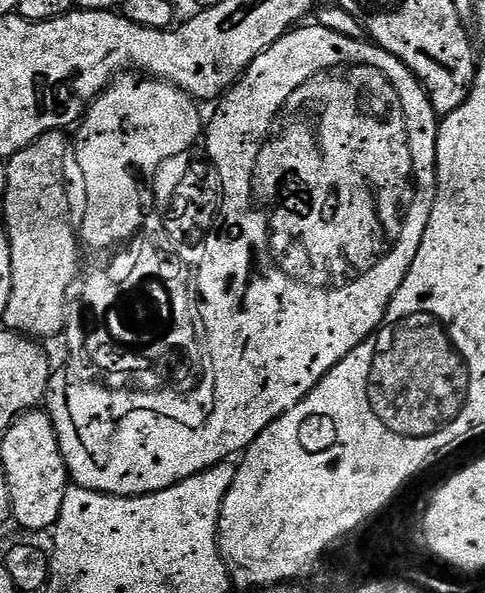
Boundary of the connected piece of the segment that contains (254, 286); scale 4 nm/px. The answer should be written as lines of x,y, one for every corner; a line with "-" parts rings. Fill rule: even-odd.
309,24
298,25
288,34
284,34
245,69
244,74
225,91
223,100
216,103
217,111
203,135
203,142
209,146
209,150
213,150
213,158
221,162
221,174
225,174
225,178
233,178
234,182
233,186
229,186
229,198
225,198
225,214
229,214
229,226
221,226
221,234
217,234
217,238
209,242
209,254
205,254
205,266
201,266
201,287
205,290
205,303
208,304
207,308
203,308
203,313
210,319
225,318
225,339
220,333
211,334
211,340
215,343
213,362
217,362
216,412
205,422
196,422
186,417
180,422
169,422
169,418
164,418
165,414
157,414
157,418
153,418
153,406
149,406
145,398
133,398
133,394
105,394
103,389
93,390
92,387
77,386
76,389
69,390
66,398
63,381
53,378
47,393
47,413
53,421
72,485
100,494
138,498
140,494
154,494
163,488
171,488
203,472
216,462
224,462
248,450
251,443
276,418
300,404
327,376
327,372
335,368
335,364
342,362
359,343
366,342
380,330
389,301
395,296
395,292
399,292
407,272
411,272
415,252
419,252
419,244
423,244
423,232
427,232
427,224
433,211
441,118
435,112
424,84
415,76
415,72
411,72
411,68
407,68
407,64
403,64
403,60
399,60
399,56
391,56
391,52
387,52
372,40
348,38
318,24
305,25
-
342,66
366,66
369,69
366,71
376,72
395,88
405,115
413,177
420,193
405,210
399,240
391,250
382,255
375,268
371,268
371,272
345,286
322,288
295,281
274,263
271,253
270,215
253,207
253,169
258,169
262,145
271,134
269,125
280,112
281,106
283,110
292,94
307,80
-
109,410
133,410
133,414
129,414
129,418
125,418
125,426
121,426
121,443
113,445
113,458
109,458
109,466
101,466
83,444
78,427
74,425
73,414
89,422
89,418
97,418
97,414
109,414

